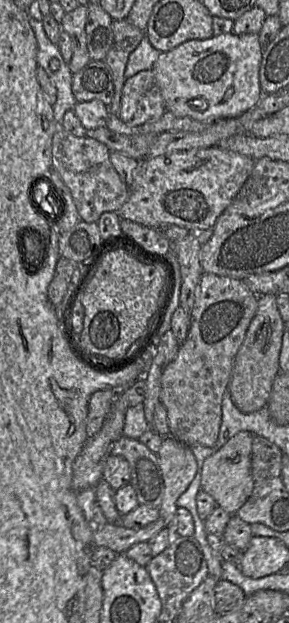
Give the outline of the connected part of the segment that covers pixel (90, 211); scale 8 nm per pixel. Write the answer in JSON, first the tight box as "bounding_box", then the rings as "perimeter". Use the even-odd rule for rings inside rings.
{"bounding_box":[52,124,130,223],"perimeter":[[[61,124],[57,125],[52,139],[52,169],[60,175],[69,188],[81,220],[87,223],[97,223],[104,212],[119,212],[129,195],[130,187],[121,180],[112,165],[110,153],[105,144],[88,136],[76,137],[67,132]]]}

